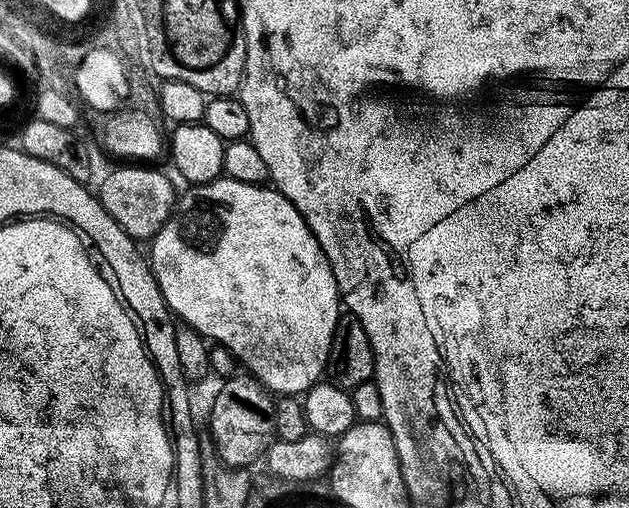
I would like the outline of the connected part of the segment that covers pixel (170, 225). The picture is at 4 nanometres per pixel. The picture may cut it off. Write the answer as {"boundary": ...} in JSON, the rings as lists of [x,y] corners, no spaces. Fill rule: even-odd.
{"boundary":[[[221,178],[211,180],[208,184],[189,187],[187,190],[189,192],[185,196],[183,193],[177,199],[176,207],[169,214],[168,221],[156,233],[150,244],[152,247],[152,256],[150,252],[152,273],[156,275],[156,281],[162,290],[164,301],[168,304],[169,312],[204,338],[228,349],[241,365],[244,363],[248,367],[245,369],[255,376],[268,389],[269,393],[303,394],[307,392],[313,384],[321,379],[322,373],[325,371],[332,335],[336,329],[336,323],[340,321],[342,315],[342,297],[340,291],[336,289],[336,279],[332,273],[332,267],[326,258],[324,248],[310,230],[308,221],[275,186]]]}

